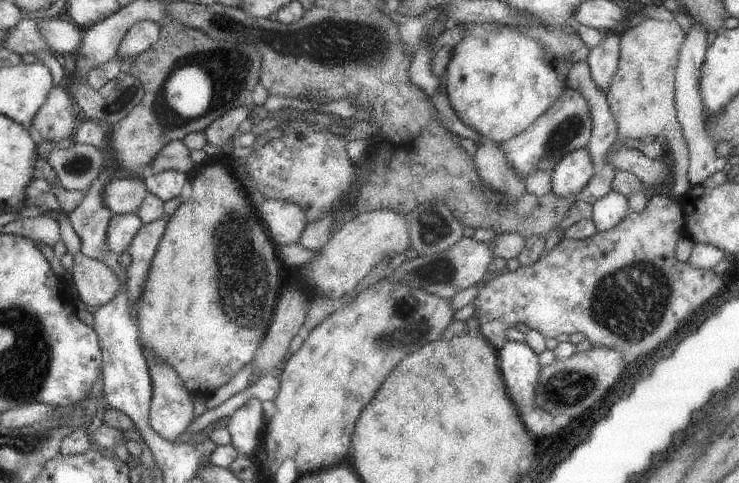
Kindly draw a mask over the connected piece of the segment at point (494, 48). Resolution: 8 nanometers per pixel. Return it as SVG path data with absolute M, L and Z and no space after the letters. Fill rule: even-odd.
M457 23L462 24L462 36L458 42L452 47L451 58L447 64L444 72L445 77L445 90L447 98L450 99L450 106L452 107L455 115L459 120L468 127L471 127L479 137L492 141L493 143L501 143L518 136L524 132L535 120L543 115L566 90L564 80L555 74L554 65L549 64L546 59L546 52L544 47L539 43L538 39L532 39L531 36L524 35L520 29L513 25L499 25L498 23Z

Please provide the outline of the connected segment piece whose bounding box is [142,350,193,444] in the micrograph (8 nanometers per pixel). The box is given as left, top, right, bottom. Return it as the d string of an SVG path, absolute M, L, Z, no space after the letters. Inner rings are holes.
M143 350L142 352L148 364L148 372L153 387L153 398L146 417L148 428L155 435L161 437L164 442L177 443L179 436L186 432L193 416L192 404L189 401L189 396L192 394L188 394L182 388L177 376L162 361L155 361L152 355L147 355Z

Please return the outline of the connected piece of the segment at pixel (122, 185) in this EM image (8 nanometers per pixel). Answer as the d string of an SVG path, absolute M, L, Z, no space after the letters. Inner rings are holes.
M119 175L103 186L100 190L101 203L109 213L123 215L137 211L139 204L149 193L140 177Z

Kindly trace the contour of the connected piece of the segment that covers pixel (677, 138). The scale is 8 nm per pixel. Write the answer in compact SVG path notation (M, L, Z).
M646 19L621 33L619 38L617 69L605 94L605 103L616 131L612 146L623 147L626 140L665 136L667 139L665 150L668 157L673 160L674 176L671 190L676 197L680 197L690 189L687 178L689 164L687 145L682 138L682 130L677 123L674 110L674 69L684 32L675 20Z

